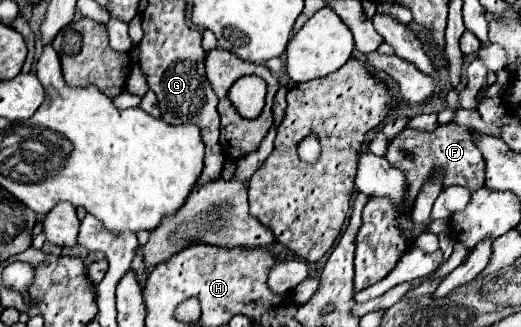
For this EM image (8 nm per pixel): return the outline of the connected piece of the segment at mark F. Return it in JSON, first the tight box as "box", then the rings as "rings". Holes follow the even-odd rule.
{"box":[385,122,485,210],"rings":[[[457,122],[439,124],[433,132],[405,128],[401,134],[397,134],[389,142],[385,158],[391,166],[399,168],[407,178],[407,190],[405,190],[407,210],[413,206],[421,188],[427,184],[427,180],[437,170],[443,174],[443,186],[451,186],[451,184],[465,186],[469,192],[473,192],[473,190],[483,188],[483,182],[485,182],[485,158],[475,144],[475,132],[471,132],[469,128],[465,128]],[[405,152],[409,152],[413,156],[413,160],[409,160],[409,156],[405,156]]]}

